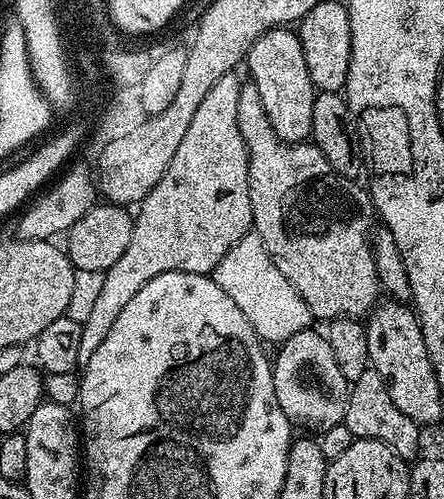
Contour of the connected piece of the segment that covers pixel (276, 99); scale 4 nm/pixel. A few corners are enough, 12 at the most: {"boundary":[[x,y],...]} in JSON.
{"boundary":[[274,27],[245,68],[273,133],[306,143],[315,82],[294,30]]}

